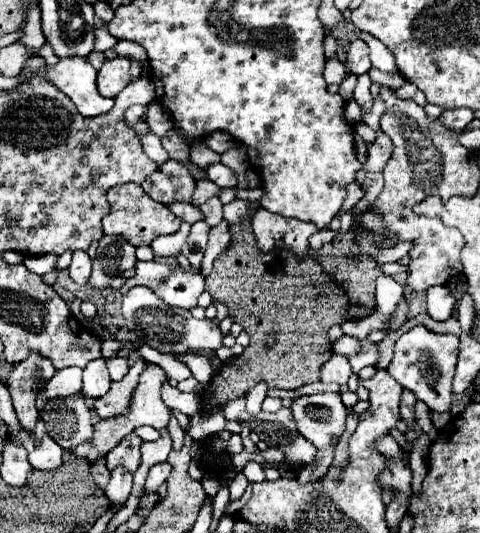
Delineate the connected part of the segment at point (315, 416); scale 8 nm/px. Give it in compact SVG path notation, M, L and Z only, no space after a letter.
M323 392L297 398L293 402L293 416L299 432L315 448L327 448L331 440L337 440L345 432L347 408L341 402L341 394Z

